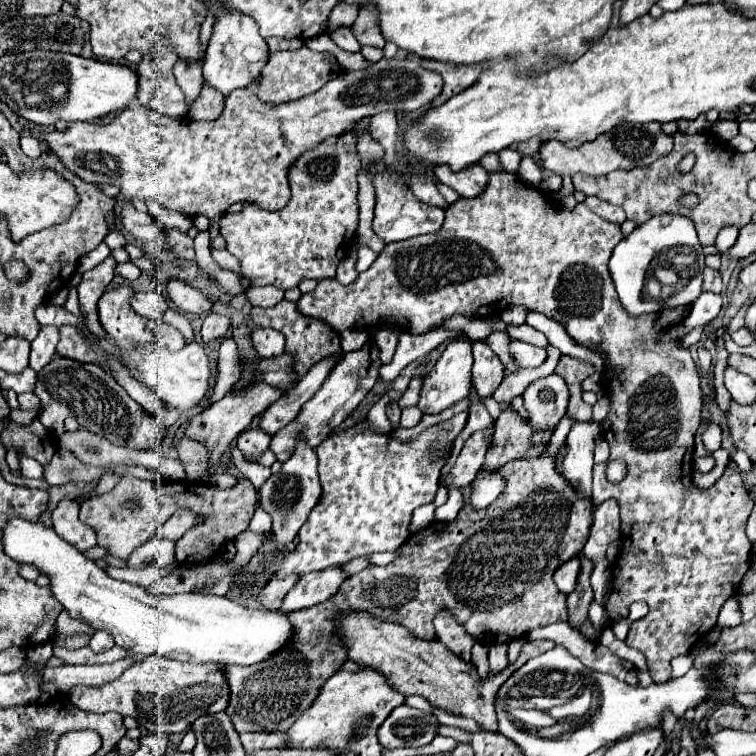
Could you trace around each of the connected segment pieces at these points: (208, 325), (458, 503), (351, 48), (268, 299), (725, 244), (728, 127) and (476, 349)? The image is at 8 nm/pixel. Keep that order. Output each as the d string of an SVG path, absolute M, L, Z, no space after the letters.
M210 313L206 319L204 319L204 325L202 325L202 341L214 341L214 339L222 339L226 335L226 331L230 329L230 319L228 317L222 317L222 315L216 315L216 313Z
M450 487L450 497L448 497L448 501L442 507L436 509L436 519L440 519L440 521L452 521L458 515L458 511L462 509L462 505L464 505L462 493L458 489Z
M346 27L334 31L330 37L332 37L332 41L334 41L340 49L344 49L344 51L348 51L348 53L358 53L358 51L360 51L360 43L358 43L356 37L352 35L352 31L346 29Z
M264 285L264 287L250 287L246 291L248 301L254 307L272 307L284 299L284 291L274 287L274 285Z
M724 227L724 229L718 233L716 247L724 253L724 251L728 251L728 247L734 245L736 237L738 237L738 227Z
M718 121L712 125L712 133L722 141L730 141L734 135L738 135L738 123L736 121Z
M486 341L472 343L472 353L474 353L474 367L472 367L474 389L480 397L490 397L500 387L506 369Z

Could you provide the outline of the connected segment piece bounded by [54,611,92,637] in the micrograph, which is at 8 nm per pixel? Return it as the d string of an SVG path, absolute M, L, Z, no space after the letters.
M64 611L58 615L54 629L56 629L56 633L62 635L62 637L92 635L92 627L88 627L86 623L80 623L80 621L76 621L76 619L72 619L70 615L64 615Z

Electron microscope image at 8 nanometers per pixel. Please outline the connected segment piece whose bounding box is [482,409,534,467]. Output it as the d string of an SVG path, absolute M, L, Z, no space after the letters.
M504 409L496 419L496 451L488 451L482 467L502 467L522 457L532 447L532 429L524 417L512 409Z

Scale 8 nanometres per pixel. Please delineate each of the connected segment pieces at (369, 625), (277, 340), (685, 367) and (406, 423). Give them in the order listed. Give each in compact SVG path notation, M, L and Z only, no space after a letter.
M352 613L340 619L340 631L344 631L344 643L348 643L350 659L362 667L382 673L392 689L400 691L402 695L422 695L432 707L444 709L450 715L474 719L484 731L498 731L494 701L500 685L528 659L542 655L554 647L552 641L526 641L520 657L514 663L498 673L490 671L486 679L480 679L472 663L466 663L452 655L436 639L416 639L396 623L380 623L380 619L368 619L368 615Z
M256 329L252 333L254 349L260 357L278 357L284 353L284 335L276 329Z
M490 173L490 181L488 181L488 187L482 195L478 195L476 199L458 199L456 203L452 203L448 209L446 209L446 219L444 219L444 227L436 233L428 233L428 235L422 235L422 237L412 237L408 241L396 241L396 243L388 243L384 247L384 251L380 253L380 257L370 265L368 271L360 273L360 277L344 287L340 285L336 279L322 279L318 281L318 287L316 291L312 293L306 293L300 297L298 301L298 309L300 313L308 315L308 317L316 317L316 319L322 319L326 321L330 327L334 327L338 333L346 331L346 329L370 329L374 325L380 325L380 323L388 323L388 325L408 325L408 327L400 327L402 331L406 333L412 333L412 335L424 335L436 327L442 327L442 323L446 319L450 319L452 315L464 315L468 319L480 319L480 317L500 317L500 313L506 309L506 305L524 305L532 311L538 311L554 321L558 321L560 325L564 325L566 333L580 345L592 349L592 351L604 351L608 355L608 381L606 383L614 383L618 381L620 385L604 385L604 393L608 395L610 399L610 411L608 411L608 417L606 417L606 425L608 425L608 433L602 433L602 437L608 441L610 445L610 459L624 459L628 463L628 475L622 483L618 485L612 485L608 483L606 479L606 465L596 465L594 467L594 493L592 493L592 501L594 505L600 505L604 503L606 499L614 499L620 503L620 517L622 517L622 551L620 551L620 557L614 561L612 565L612 593L608 597L608 601L604 603L606 607L606 613L610 617L610 623L616 623L618 619L624 619L628 617L628 607L630 603L634 601L646 601L648 607L650 607L650 613L640 619L640 621L634 621L630 625L630 633L628 633L628 645L638 649L644 657L646 657L646 665L648 665L648 673L652 675L652 679L656 683L664 683L670 679L670 661L678 655L688 655L692 651L692 647L696 645L700 638L705 638L708 631L714 629L716 625L716 619L718 619L718 611L720 607L724 605L724 601L732 595L738 593L740 589L740 581L742 577L746 575L748 567L750 567L750 553L752 553L752 543L750 539L746 537L746 521L752 513L752 507L754 507L754 501L750 499L744 483L742 483L742 477L738 471L733 470L731 467L727 467L722 477L710 488L700 491L694 483L692 483L692 455L694 455L694 435L698 431L698 425L700 425L700 409L702 409L702 389L700 389L700 375L698 375L698 369L696 369L696 363L690 355L690 351L686 351L686 347L680 345L682 339L674 339L668 335L668 327L660 327L656 325L658 321L658 313L648 313L648 315L638 315L638 317L632 317L624 311L618 295L616 295L616 289L614 289L614 283L612 283L612 277L608 273L608 261L610 261L610 255L612 255L612 249L624 239L622 231L620 231L620 223L612 223L612 221L606 221L602 217L598 217L596 213L592 213L584 203L578 203L572 211L564 209L560 203L552 203L548 197L544 197L542 191L530 187L528 183L524 183L518 175L512 175L512 173Z
M408 407L402 409L402 419L400 419L400 427L416 427L422 421L422 411L418 407Z

